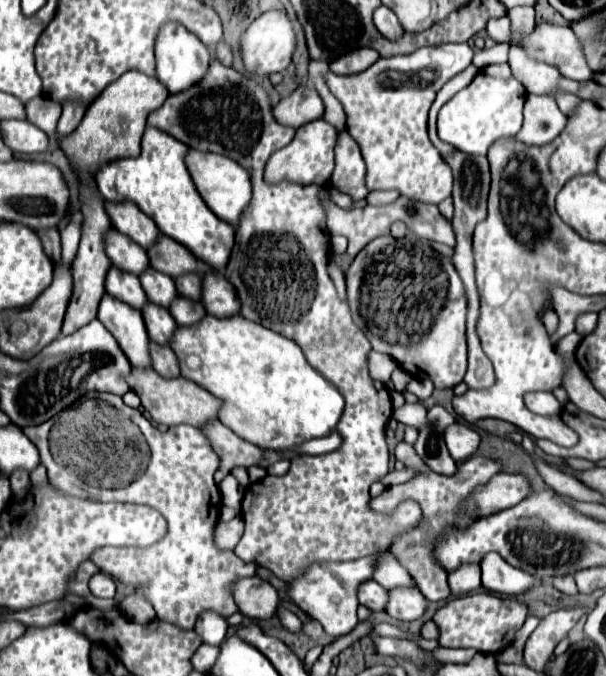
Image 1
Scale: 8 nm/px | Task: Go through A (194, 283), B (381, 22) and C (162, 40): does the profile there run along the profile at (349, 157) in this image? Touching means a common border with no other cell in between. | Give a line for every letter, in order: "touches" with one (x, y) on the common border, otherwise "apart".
A: apart
B: apart
C: apart

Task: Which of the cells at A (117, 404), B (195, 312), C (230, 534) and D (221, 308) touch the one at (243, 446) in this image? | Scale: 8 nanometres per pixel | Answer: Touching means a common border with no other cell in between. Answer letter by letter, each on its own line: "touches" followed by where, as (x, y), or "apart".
A: touches (215, 452)
B: apart
C: apart
D: apart

